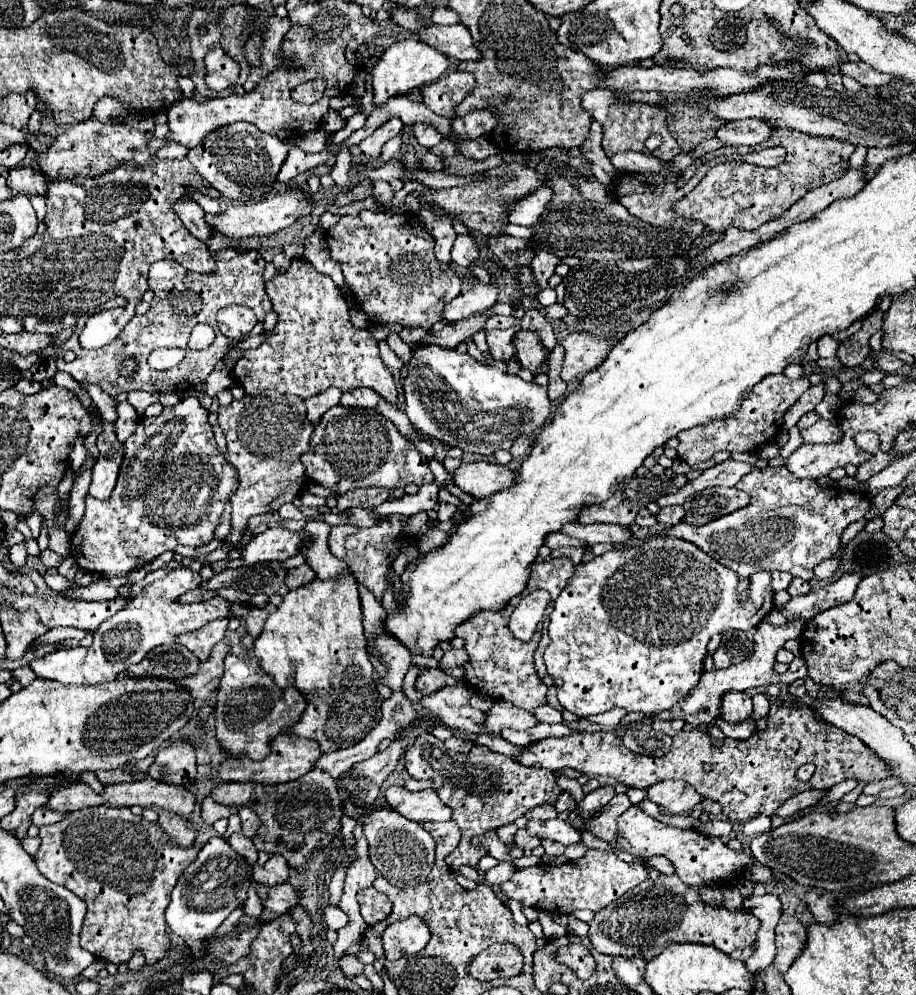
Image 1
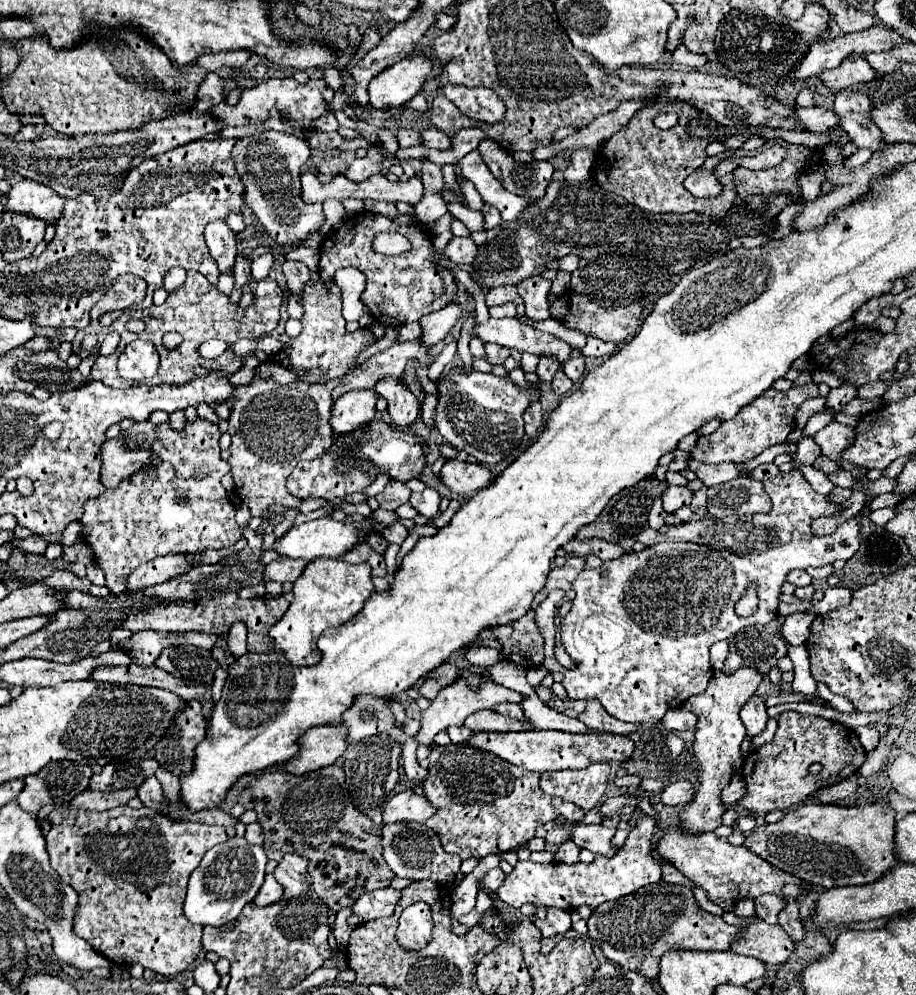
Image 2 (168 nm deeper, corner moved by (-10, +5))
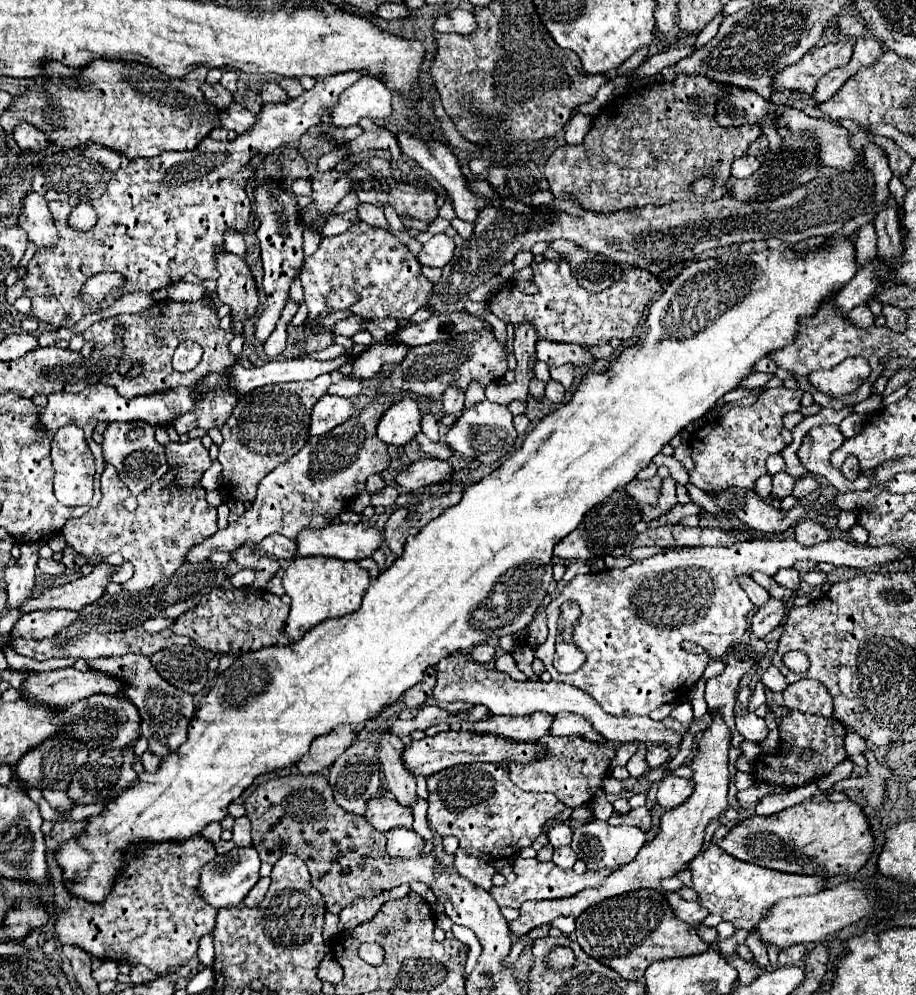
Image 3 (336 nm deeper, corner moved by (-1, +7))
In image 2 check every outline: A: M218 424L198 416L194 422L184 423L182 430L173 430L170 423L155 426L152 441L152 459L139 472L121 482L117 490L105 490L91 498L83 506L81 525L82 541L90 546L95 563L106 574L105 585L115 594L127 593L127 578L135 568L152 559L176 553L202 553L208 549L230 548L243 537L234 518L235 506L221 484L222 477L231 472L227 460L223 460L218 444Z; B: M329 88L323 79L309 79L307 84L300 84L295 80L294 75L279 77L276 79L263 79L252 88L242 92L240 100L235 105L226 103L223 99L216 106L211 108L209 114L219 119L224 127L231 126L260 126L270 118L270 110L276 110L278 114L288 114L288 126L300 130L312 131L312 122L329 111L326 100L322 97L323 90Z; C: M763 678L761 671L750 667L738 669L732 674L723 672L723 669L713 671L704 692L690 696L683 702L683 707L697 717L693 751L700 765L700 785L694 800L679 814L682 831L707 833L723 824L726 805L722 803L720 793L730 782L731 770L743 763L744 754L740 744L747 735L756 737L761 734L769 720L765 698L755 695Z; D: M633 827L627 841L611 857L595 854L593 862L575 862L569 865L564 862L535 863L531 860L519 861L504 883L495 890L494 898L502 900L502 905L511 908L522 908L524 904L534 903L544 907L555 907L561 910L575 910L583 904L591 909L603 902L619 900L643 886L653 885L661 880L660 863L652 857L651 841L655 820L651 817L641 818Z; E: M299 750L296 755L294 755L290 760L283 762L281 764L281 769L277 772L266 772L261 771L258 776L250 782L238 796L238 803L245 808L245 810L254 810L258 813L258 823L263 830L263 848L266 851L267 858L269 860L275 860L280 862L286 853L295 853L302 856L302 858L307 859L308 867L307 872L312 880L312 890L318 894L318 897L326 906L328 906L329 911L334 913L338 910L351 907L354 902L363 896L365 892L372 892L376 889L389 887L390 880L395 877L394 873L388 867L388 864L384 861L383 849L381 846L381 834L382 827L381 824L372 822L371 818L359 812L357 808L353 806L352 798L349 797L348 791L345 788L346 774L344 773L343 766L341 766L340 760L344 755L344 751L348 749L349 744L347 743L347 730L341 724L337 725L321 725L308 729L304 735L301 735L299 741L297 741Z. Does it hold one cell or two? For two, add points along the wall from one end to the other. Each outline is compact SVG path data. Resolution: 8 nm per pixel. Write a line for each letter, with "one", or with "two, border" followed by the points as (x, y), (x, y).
A: one
B: one
C: two, border (754, 695), (741, 706), (738, 713), (747, 734)
D: one
E: two, border (339, 762), (337, 761), (303, 774), (289, 773), (281, 769)

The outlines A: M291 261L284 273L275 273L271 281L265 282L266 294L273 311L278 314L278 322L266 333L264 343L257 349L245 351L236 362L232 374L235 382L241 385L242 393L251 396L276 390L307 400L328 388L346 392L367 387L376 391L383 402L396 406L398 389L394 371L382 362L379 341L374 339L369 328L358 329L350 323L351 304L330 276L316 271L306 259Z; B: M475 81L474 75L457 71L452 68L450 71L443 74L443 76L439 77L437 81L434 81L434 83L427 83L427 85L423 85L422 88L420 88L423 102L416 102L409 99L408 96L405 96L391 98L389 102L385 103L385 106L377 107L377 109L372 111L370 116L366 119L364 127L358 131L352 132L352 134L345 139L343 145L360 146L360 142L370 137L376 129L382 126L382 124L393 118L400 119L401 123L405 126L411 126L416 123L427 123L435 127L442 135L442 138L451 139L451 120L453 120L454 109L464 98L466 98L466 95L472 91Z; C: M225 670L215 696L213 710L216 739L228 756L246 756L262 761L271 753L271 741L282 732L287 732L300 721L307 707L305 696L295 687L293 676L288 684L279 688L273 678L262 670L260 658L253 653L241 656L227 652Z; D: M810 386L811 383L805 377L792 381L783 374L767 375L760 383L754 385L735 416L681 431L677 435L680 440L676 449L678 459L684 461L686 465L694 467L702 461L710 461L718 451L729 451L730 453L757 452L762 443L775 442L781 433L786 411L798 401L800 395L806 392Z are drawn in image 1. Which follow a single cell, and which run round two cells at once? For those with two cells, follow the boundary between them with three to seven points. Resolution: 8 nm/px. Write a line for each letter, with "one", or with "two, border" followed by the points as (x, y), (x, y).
A: one
B: two, border (422, 102), (434, 112), (451, 119)
C: one
D: one

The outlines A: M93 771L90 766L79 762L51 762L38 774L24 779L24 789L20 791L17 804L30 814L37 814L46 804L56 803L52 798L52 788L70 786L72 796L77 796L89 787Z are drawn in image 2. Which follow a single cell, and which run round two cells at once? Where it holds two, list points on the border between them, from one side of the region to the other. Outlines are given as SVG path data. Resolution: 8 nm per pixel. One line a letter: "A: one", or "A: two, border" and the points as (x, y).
A: one

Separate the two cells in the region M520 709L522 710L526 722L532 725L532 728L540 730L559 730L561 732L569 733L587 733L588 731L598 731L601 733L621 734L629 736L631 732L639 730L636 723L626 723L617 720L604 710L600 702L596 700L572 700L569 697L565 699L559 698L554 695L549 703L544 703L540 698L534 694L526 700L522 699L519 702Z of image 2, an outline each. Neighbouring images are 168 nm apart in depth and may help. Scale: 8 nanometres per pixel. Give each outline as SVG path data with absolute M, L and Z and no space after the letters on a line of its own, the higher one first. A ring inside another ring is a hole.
M536 694L530 696L530 698L526 697L526 700L522 699L519 702L519 706L526 722L529 722L532 728L559 730L576 734L590 731L580 720L570 718L566 714L551 708L549 703L544 703Z
M554 695L549 700L549 706L570 718L580 720L591 731L629 736L631 732L639 730L636 723L621 722L610 716L596 700L562 699Z

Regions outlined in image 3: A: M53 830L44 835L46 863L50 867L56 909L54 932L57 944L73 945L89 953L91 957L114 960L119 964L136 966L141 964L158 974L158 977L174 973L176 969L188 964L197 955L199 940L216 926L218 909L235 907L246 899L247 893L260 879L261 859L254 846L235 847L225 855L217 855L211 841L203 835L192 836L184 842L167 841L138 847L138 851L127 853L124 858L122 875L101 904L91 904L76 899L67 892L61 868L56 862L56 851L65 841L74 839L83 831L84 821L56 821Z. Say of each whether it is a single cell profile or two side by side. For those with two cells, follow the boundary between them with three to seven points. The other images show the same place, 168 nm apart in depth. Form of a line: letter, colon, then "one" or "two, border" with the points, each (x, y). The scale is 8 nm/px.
A: two, border (216, 854), (199, 873), (197, 890), (205, 902), (208, 902), (217, 909)

